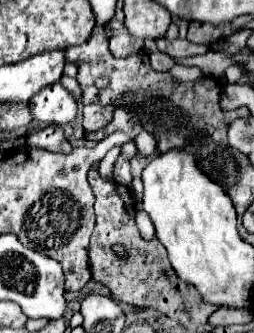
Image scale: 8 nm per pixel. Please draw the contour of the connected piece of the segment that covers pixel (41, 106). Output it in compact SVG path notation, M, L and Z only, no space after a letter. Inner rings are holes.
M62 83L48 85L30 101L30 109L36 121L50 125L68 125L76 117L76 99L62 87Z

